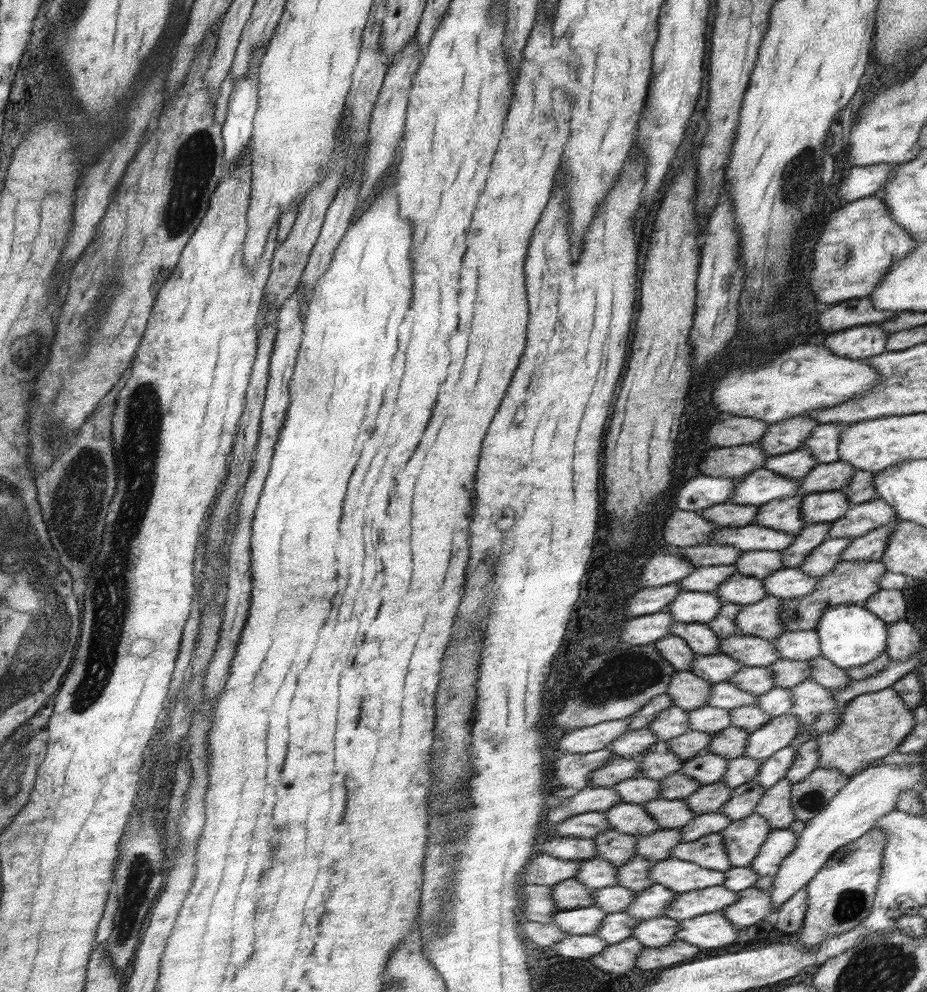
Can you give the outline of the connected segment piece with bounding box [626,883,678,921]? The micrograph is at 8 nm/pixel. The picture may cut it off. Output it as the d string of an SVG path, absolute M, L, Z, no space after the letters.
M654 883L650 888L637 892L635 902L628 907L626 913L641 921L664 916L664 910L673 904L677 894L664 885Z

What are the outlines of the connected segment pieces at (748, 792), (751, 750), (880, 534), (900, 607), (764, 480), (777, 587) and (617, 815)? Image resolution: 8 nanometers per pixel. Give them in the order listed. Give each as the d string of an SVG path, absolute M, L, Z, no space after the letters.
M754 778L733 788L730 800L720 808L720 813L733 821L742 820L754 813L754 806L760 802L764 794L766 794L766 789Z
M792 713L772 717L766 726L748 734L745 757L766 761L776 752L789 747L788 744L798 736L801 725L800 717Z
M888 523L864 536L852 538L850 546L840 554L840 557L844 561L880 561L894 528L896 523Z
M881 588L862 605L888 625L904 621L907 614L906 596L901 590Z
M766 468L754 470L744 478L736 479L730 502L740 505L762 505L772 500L798 495L800 479L778 475Z
M786 566L774 572L772 576L762 579L768 594L779 599L788 598L788 600L810 594L816 588L818 580L820 577L810 576L800 567L788 568Z
M621 801L608 810L604 810L604 813L606 813L610 828L624 834L648 836L661 829L656 819L650 816L641 804L628 804Z

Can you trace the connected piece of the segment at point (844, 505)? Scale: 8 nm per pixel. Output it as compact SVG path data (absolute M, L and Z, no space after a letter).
M842 491L808 493L803 495L800 511L806 524L832 523L840 520L851 505Z

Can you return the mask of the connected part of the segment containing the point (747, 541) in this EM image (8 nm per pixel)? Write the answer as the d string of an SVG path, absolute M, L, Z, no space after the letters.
M756 523L742 527L721 527L714 532L716 544L732 545L738 550L780 551L793 544L796 535L782 533Z

